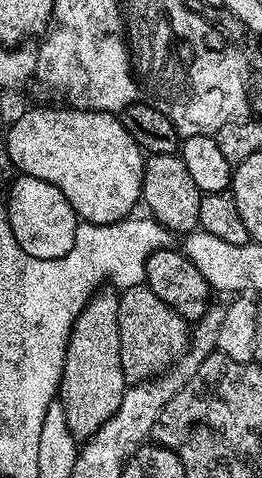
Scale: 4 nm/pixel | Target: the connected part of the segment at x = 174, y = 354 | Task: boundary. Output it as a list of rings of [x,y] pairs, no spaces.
[[[145,283],[125,289],[118,297],[120,326],[120,366],[134,382],[149,380],[167,371],[182,359],[190,346],[191,325],[172,306],[160,302]]]

